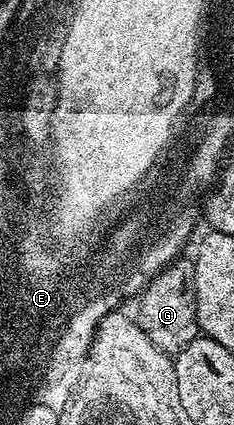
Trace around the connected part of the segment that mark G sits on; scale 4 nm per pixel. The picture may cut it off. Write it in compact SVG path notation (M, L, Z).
M179 256L167 264L147 284L137 299L138 327L146 333L148 340L156 344L165 354L176 356L192 340L199 337L198 317L196 316L196 296L194 295L194 264L189 257Z

